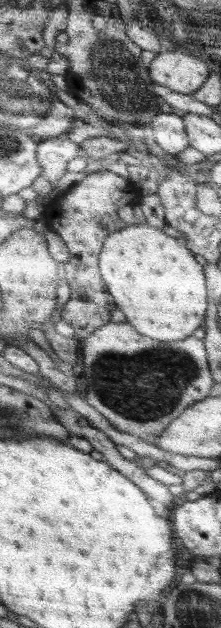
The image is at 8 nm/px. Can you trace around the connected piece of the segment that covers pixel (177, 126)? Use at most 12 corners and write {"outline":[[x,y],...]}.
{"outline":[[159,113],[154,148],[181,156],[192,146],[184,116]]}

